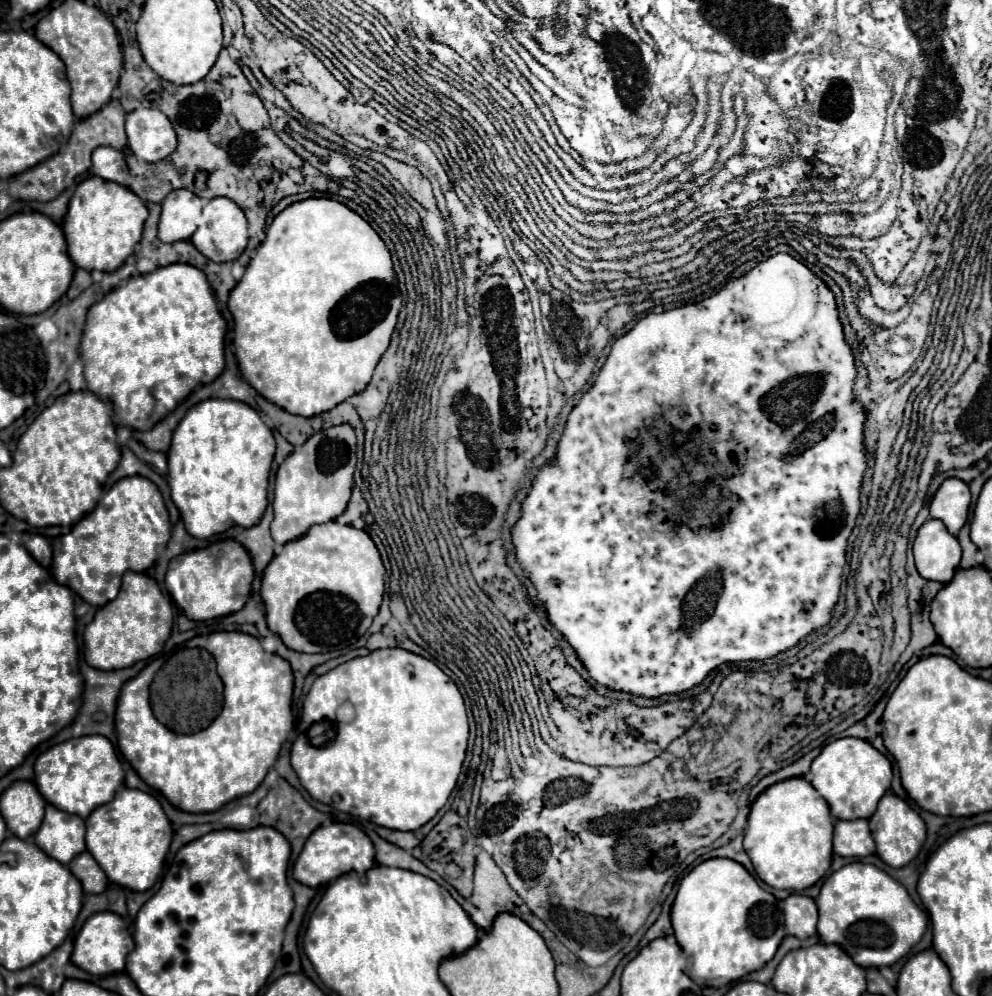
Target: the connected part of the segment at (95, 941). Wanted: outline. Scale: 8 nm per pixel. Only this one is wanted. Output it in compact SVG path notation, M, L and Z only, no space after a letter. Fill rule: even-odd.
M102 911L94 913L92 917L86 919L84 927L80 929L76 941L74 941L74 953L72 953L72 963L78 965L80 969L92 973L92 975L108 975L108 973L120 973L124 971L126 957L134 949L134 939L124 923L124 919L118 913L112 911Z

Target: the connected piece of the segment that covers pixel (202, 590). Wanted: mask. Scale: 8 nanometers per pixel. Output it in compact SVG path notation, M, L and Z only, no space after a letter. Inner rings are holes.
M236 539L214 541L204 549L182 553L170 561L166 573L166 589L175 605L188 619L206 621L240 611L250 595L254 567L248 551Z

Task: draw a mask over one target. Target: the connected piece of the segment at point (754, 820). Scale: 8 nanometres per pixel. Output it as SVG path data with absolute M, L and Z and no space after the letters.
M792 777L770 785L754 801L748 815L748 833L744 833L744 849L766 885L802 891L820 881L830 869L832 829L828 803L804 777Z

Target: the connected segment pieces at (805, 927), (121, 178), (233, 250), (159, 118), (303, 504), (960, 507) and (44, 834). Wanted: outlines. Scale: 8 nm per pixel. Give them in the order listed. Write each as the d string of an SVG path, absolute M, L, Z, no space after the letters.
M794 893L782 901L782 911L788 935L794 935L798 939L808 939L810 935L816 933L818 909L812 897Z
M100 147L100 149L93 151L91 160L91 173L106 179L106 181L126 185L126 181L128 181L128 165L126 165L124 153L120 149Z
M228 197L210 199L202 211L202 223L190 241L196 245L200 253L204 253L204 257L208 257L214 263L238 259L244 253L248 243L248 223L246 223L244 211Z
M136 109L126 117L130 151L148 163L162 161L176 149L176 133L168 117L158 109Z
M332 425L296 447L276 473L274 521L270 525L274 541L284 545L302 537L316 523L328 523L340 517L352 497L356 463L356 433L352 425Z
M950 477L942 481L936 495L930 501L930 517L940 519L952 535L958 535L960 527L968 519L970 489L962 479Z
M46 805L44 821L34 835L36 845L44 849L52 859L68 865L68 861L86 849L84 845L84 821L76 815L64 813L54 805Z

